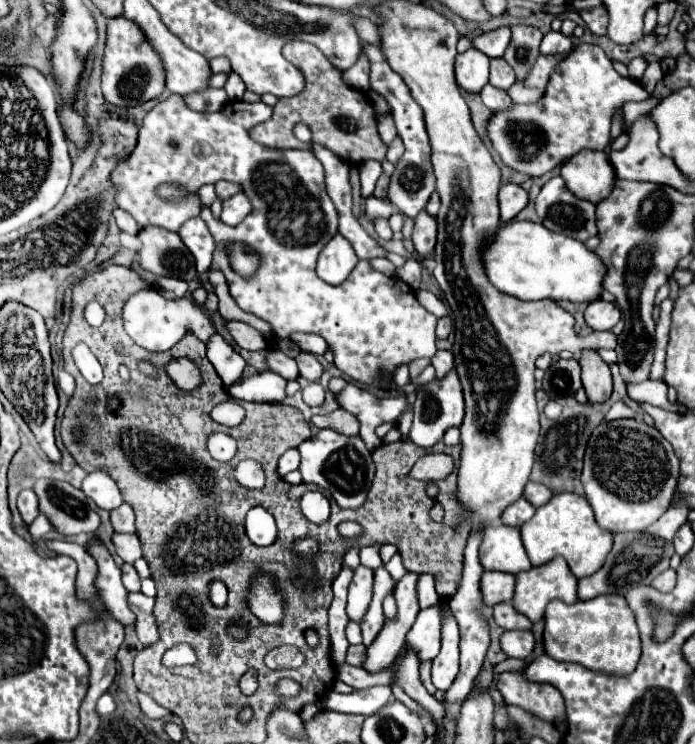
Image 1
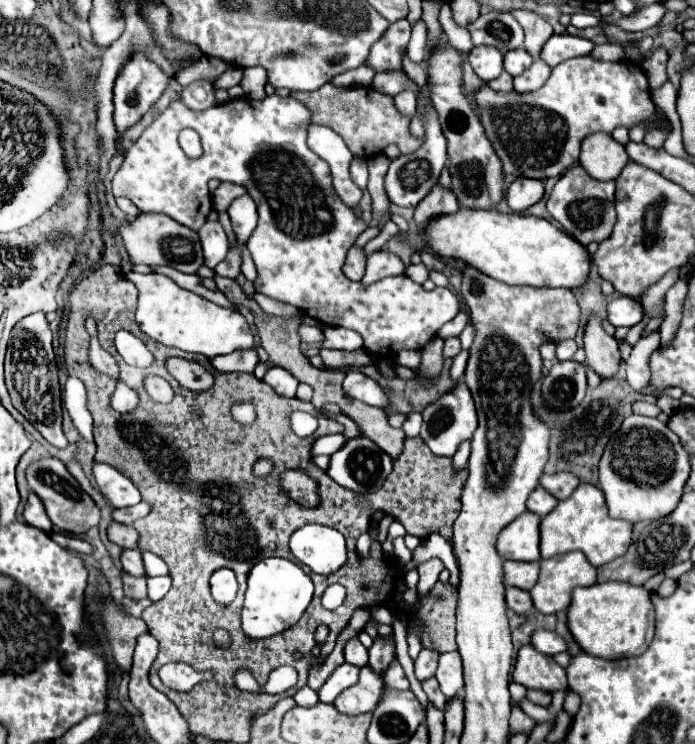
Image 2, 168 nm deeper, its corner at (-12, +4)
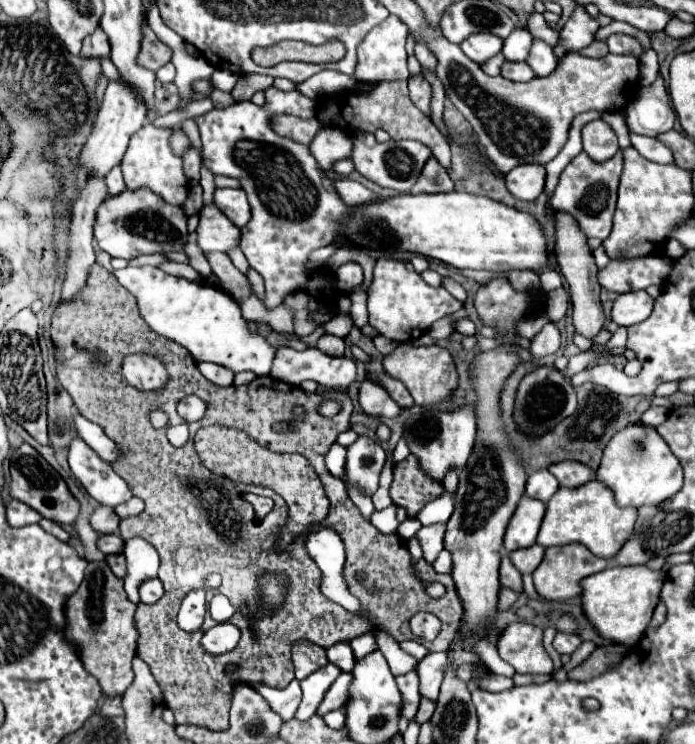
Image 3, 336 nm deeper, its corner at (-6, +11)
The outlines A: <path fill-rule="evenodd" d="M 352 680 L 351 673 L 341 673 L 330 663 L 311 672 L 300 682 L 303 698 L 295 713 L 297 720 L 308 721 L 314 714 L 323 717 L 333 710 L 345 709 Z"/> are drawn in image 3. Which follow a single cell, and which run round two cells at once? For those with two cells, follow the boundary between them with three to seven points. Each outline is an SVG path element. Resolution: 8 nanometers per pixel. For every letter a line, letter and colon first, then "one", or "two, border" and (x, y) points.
A: two, border (341, 673), (323, 694), (315, 710), (316, 713)

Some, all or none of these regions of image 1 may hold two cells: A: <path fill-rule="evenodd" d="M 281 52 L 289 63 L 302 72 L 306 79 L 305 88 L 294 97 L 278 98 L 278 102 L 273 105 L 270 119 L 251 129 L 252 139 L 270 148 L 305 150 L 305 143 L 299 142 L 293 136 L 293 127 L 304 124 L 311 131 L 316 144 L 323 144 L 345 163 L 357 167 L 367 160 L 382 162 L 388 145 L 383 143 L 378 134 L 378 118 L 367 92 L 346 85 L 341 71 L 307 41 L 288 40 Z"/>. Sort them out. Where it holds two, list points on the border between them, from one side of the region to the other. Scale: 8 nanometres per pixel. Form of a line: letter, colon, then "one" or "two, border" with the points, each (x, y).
A: one

